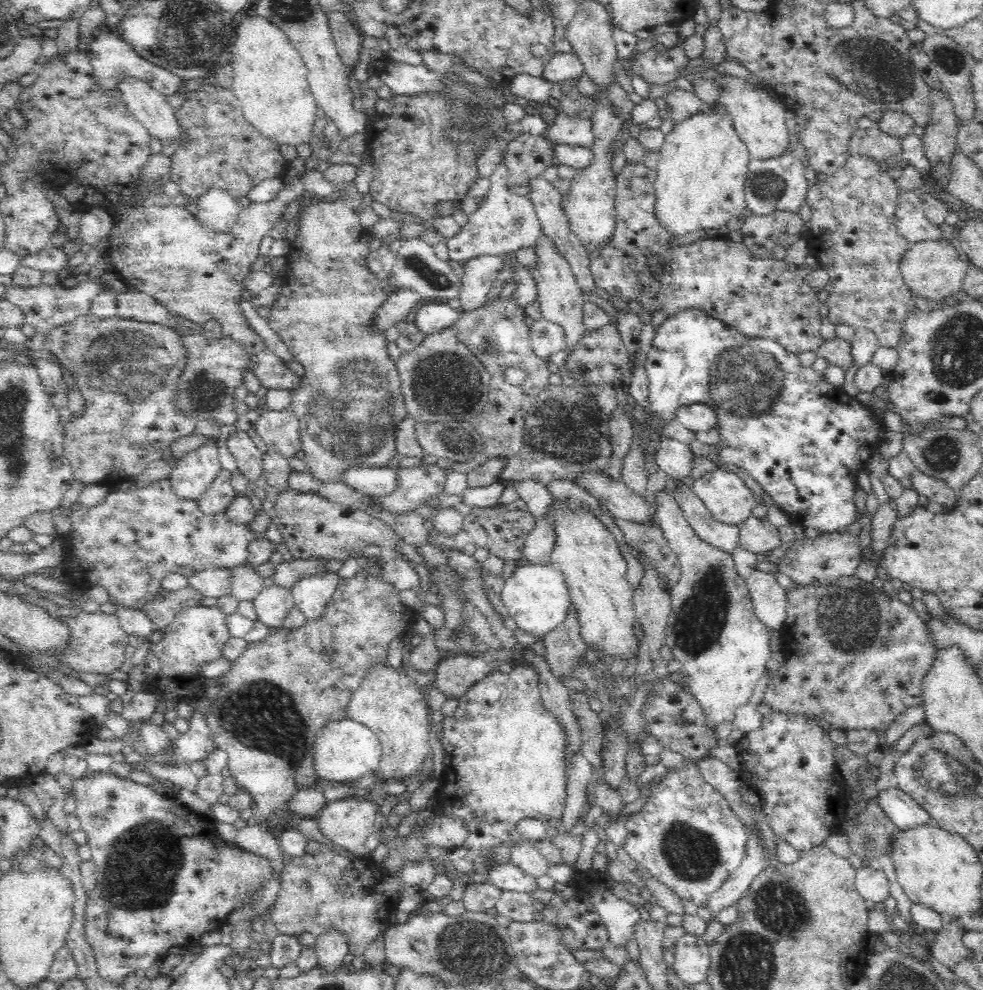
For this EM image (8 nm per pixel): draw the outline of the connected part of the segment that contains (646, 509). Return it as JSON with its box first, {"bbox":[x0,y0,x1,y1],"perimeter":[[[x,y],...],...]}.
{"bbox":[575,471,657,524],"perimeter":[[[602,471],[580,476],[575,483],[606,506],[616,518],[646,524],[652,518],[657,520],[657,506],[648,504],[644,496],[623,482],[608,480]]]}

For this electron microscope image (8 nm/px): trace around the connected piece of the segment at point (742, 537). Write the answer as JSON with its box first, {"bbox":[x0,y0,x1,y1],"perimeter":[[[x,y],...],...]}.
{"bbox":[739,515,782,554],"perimeter":[[[752,515],[739,528],[739,547],[751,553],[765,554],[780,548],[782,540],[778,527],[772,525],[767,518]]]}

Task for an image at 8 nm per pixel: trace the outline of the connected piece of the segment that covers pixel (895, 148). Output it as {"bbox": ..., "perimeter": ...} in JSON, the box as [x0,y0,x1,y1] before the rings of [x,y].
{"bbox":[849,122,903,161],"perimeter":[[[877,122],[871,128],[856,130],[849,142],[850,154],[865,153],[878,161],[885,161],[900,150],[903,150],[900,138],[884,132]]]}

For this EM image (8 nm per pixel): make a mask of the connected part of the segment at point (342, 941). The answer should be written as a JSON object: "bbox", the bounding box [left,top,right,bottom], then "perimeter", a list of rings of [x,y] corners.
{"bbox":[314,931,348,973],"perimeter":[[[328,931],[324,936],[318,936],[314,947],[317,953],[318,967],[335,973],[341,969],[342,962],[348,954],[348,945],[346,936],[340,931]]]}

